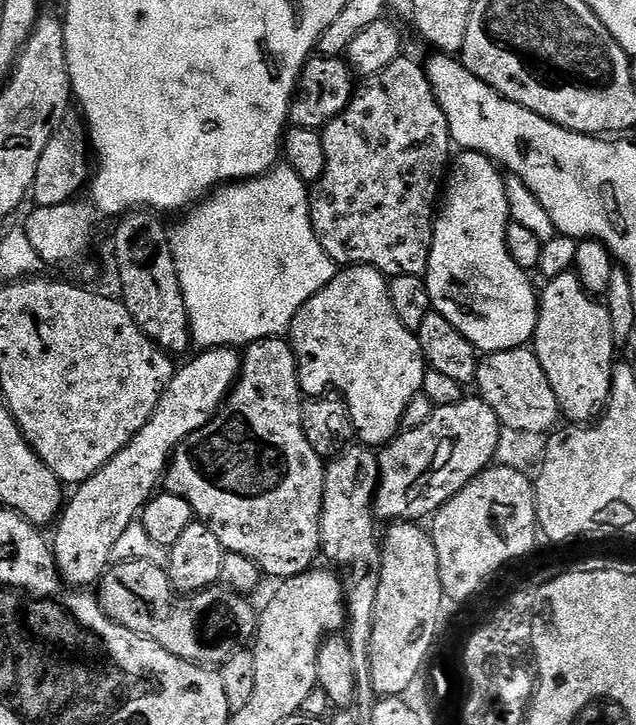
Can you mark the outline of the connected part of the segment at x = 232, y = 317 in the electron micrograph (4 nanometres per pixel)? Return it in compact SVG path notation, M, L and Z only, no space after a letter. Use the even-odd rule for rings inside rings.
M277 166L265 172L262 176L255 176L252 180L238 180L229 182L216 189L215 192L204 197L199 204L195 205L187 213L188 216L173 232L170 232L170 243L172 246L172 257L176 263L176 273L180 289L186 302L188 311L188 330L192 334L192 344L197 349L207 350L209 348L235 348L253 344L256 340L266 340L279 337L287 333L292 327L292 320L298 314L298 310L318 290L322 290L337 274L337 265L333 264L332 259L322 250L318 238L312 229L310 222L310 199L309 185L304 183L302 178L294 174L294 170L287 166Z

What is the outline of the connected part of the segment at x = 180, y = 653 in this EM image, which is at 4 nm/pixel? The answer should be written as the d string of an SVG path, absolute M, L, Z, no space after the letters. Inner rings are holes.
M126 559L113 563L100 577L98 581L100 608L118 626L162 646L162 650L166 650L174 658L201 666L223 664L255 637L258 612L255 607L252 609L244 601L246 599L241 593L227 586L213 586L203 588L201 592L181 594L173 588L167 571L158 565L160 564L150 560Z

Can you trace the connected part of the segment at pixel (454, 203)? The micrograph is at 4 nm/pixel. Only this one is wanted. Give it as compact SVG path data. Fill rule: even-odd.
M480 152L459 153L460 157L453 159L450 164L450 171L446 176L446 187L442 192L442 207L435 217L432 225L432 245L428 247L428 271L426 273L426 283L428 294L431 300L431 307L439 316L446 318L450 326L454 326L470 343L476 347L477 353L487 354L489 352L501 352L511 348L523 348L533 339L536 333L536 317L538 315L538 292L532 289L532 284L528 281L529 273L514 262L514 258L508 253L508 241L506 239L506 225L510 220L510 205L506 195L506 188L500 185L501 173L497 165L483 156Z

